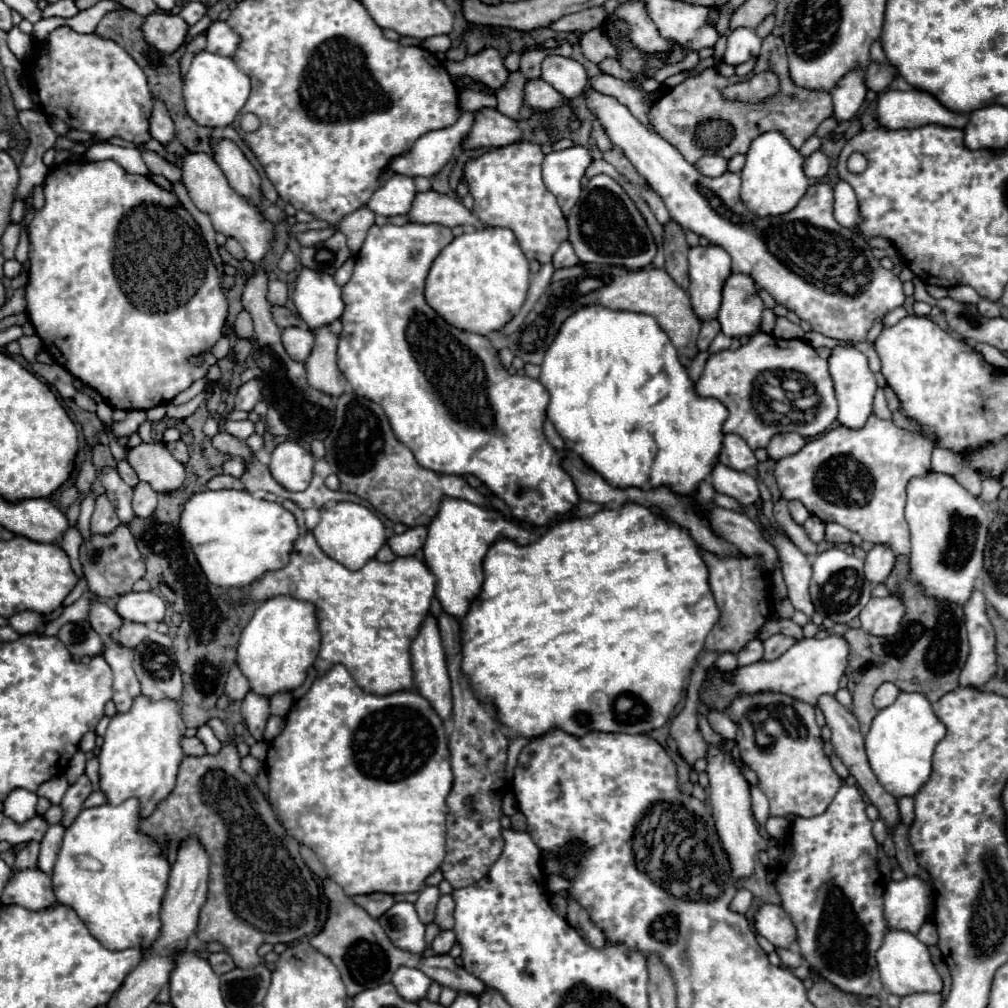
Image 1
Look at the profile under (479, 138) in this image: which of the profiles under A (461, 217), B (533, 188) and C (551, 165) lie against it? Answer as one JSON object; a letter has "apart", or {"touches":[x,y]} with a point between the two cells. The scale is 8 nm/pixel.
{"A":"apart","B":{"touches":[504,146]},"C":"apart"}

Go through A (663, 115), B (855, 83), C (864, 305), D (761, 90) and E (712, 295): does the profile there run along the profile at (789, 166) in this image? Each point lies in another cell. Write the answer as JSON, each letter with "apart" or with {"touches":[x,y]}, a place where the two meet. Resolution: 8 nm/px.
{"A":{"touches":[769,131]},"B":"apart","C":{"touches":[771,215]},"D":"apart","E":"apart"}

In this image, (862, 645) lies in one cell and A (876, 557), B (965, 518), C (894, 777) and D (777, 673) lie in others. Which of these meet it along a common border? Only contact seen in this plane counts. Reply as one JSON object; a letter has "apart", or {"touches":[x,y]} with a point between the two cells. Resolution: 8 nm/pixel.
{"A":{"touches":[892,569]},"B":{"touches":[923,590]},"C":{"touches":[918,692]},"D":{"touches":[849,651]}}

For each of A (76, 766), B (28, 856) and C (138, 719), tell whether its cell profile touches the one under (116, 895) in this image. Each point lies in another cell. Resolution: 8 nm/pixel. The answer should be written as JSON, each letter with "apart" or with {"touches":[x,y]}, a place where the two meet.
{"A":"apart","B":"apart","C":{"touches":[127,799]}}

